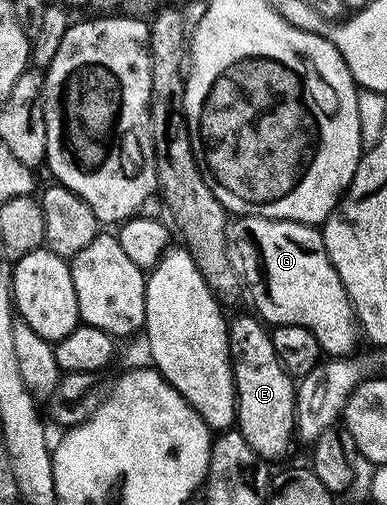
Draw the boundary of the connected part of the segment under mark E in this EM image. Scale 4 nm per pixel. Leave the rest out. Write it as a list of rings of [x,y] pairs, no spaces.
[[[255,314],[240,315],[235,320],[234,318],[228,325],[228,348],[232,354],[232,372],[234,373],[234,385],[236,386],[236,423],[238,429],[242,433],[242,437],[246,437],[246,441],[250,441],[250,449],[254,449],[254,453],[260,456],[261,460],[269,461],[268,459],[280,459],[292,447],[292,439],[294,443],[294,436],[296,435],[296,388],[297,384],[294,382],[291,375],[284,372],[284,367],[278,361],[278,357],[274,353],[274,345],[272,344],[271,334],[266,330],[265,324],[261,322]]]

